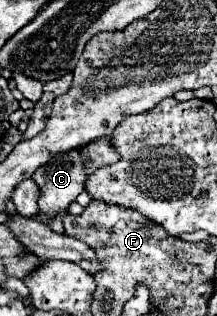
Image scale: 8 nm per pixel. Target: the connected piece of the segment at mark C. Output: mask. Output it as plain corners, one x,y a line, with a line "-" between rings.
76,149
52,157
34,175
34,183
40,187
38,215
52,219
68,209
68,205
84,191
86,173
82,169
82,157

